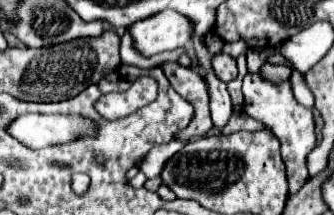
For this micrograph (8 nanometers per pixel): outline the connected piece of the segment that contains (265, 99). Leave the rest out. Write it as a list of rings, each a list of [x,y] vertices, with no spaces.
[[[259,71],[247,73],[243,77],[243,97],[245,97],[245,113],[251,115],[253,119],[261,121],[263,125],[267,125],[275,133],[275,137],[281,141],[281,157],[287,167],[289,191],[291,191],[291,195],[295,195],[303,187],[303,183],[309,179],[307,155],[313,151],[313,147],[317,143],[315,121],[313,121],[311,109],[307,109],[295,101],[289,81],[281,81],[275,85],[275,83],[267,81]]]

